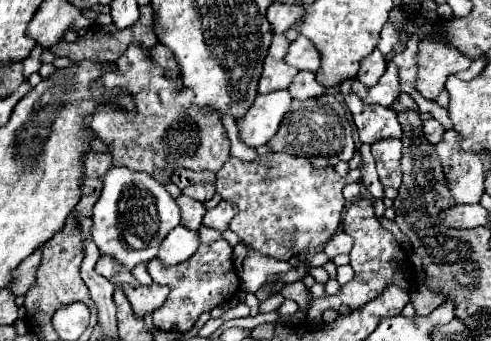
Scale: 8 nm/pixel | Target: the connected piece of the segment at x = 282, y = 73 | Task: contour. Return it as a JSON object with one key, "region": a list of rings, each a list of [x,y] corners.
{"region":[[[274,35],[266,61],[264,61],[262,77],[258,81],[258,93],[272,93],[272,91],[288,89],[288,85],[292,83],[298,69],[284,63],[288,45],[290,45],[290,41],[286,39],[286,35]]]}

